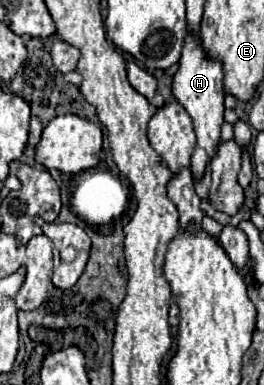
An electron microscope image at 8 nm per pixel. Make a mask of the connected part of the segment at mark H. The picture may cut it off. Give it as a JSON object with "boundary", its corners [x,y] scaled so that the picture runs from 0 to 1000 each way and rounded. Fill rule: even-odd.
{"boundary":[[[720,88],[705,94],[689,151],[682,151],[682,177],[659,192],[652,244],[735,312],[750,374],[727,400],[720,442],[727,442],[727,462],[758,468],[780,447],[780,431],[818,405],[818,390],[833,379],[833,327],[848,317],[848,229],[841,229],[841,166],[780,145],[742,94],[720,94]]]}

